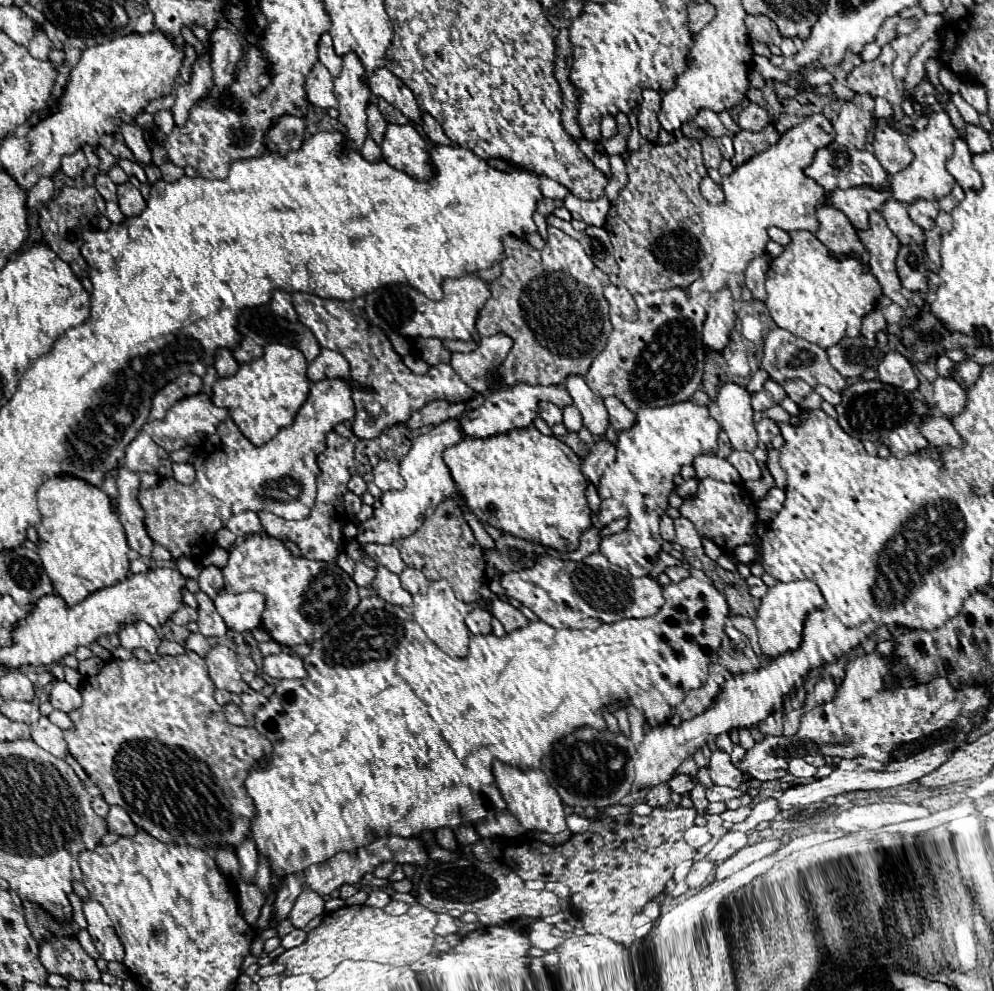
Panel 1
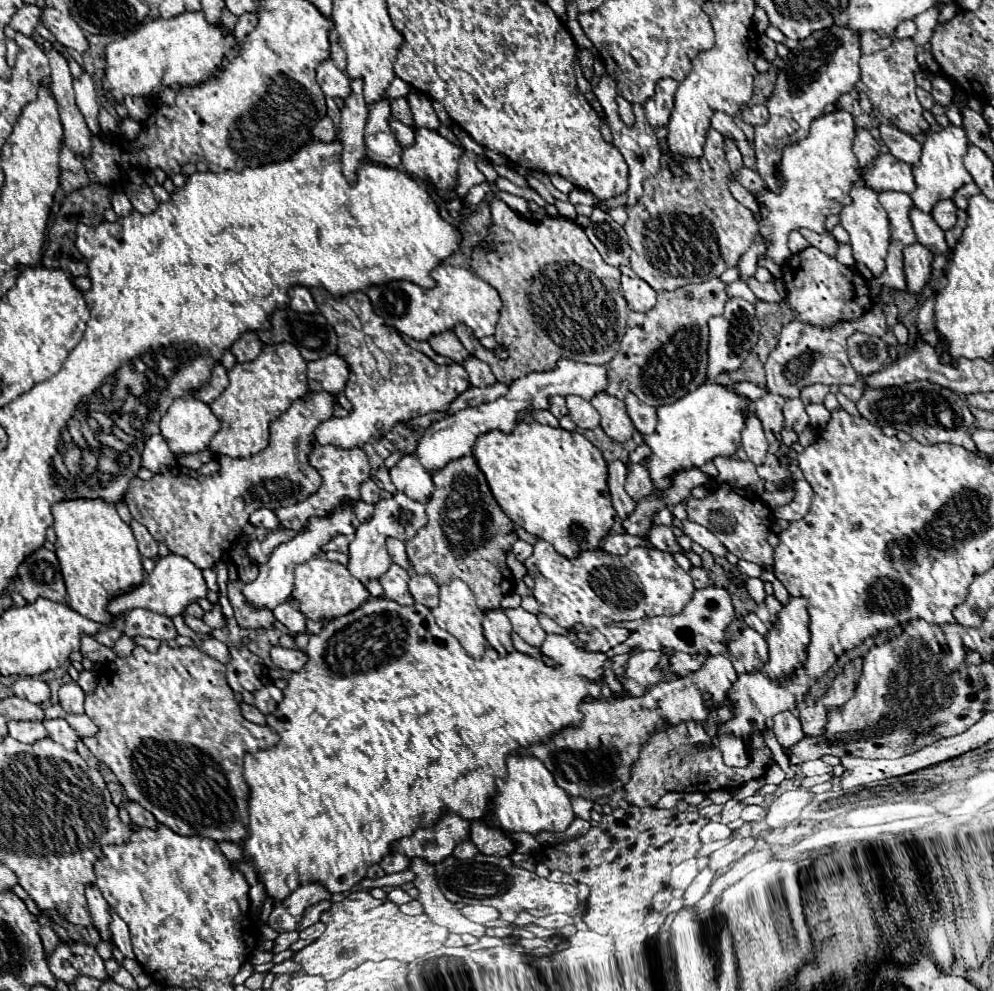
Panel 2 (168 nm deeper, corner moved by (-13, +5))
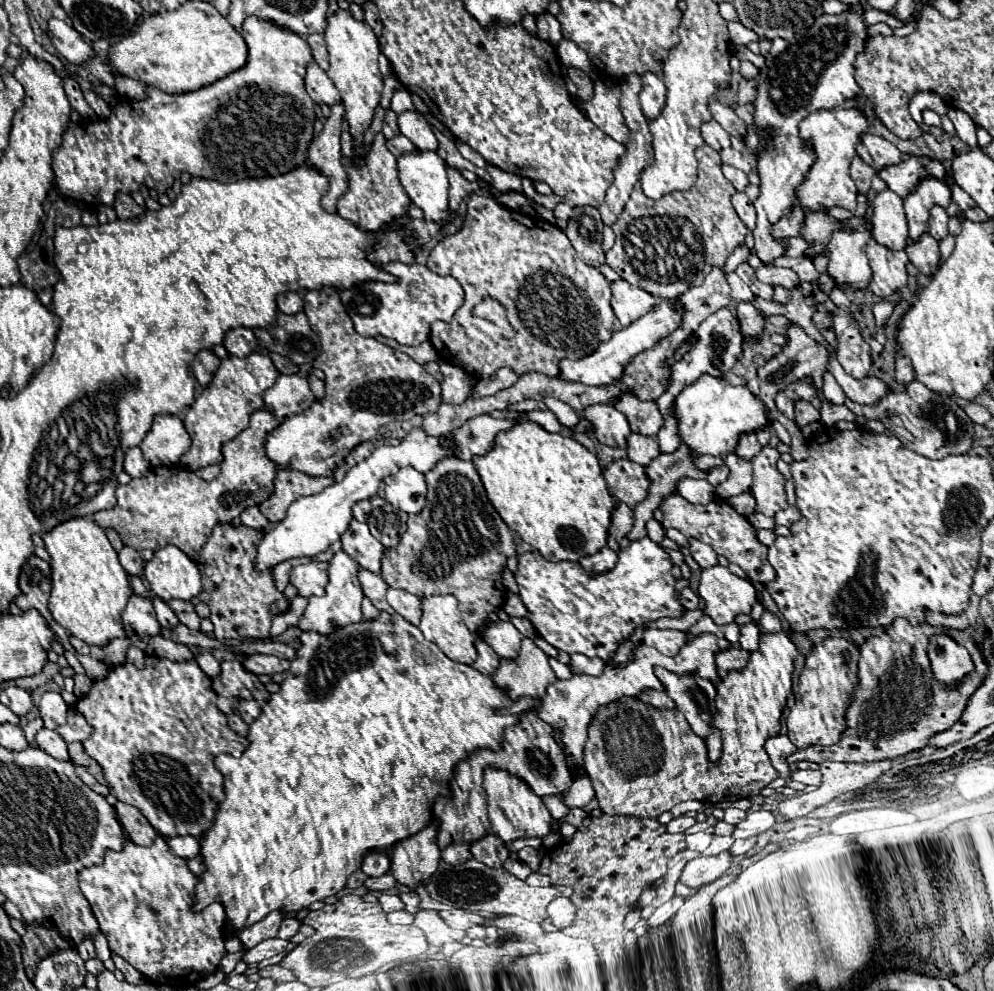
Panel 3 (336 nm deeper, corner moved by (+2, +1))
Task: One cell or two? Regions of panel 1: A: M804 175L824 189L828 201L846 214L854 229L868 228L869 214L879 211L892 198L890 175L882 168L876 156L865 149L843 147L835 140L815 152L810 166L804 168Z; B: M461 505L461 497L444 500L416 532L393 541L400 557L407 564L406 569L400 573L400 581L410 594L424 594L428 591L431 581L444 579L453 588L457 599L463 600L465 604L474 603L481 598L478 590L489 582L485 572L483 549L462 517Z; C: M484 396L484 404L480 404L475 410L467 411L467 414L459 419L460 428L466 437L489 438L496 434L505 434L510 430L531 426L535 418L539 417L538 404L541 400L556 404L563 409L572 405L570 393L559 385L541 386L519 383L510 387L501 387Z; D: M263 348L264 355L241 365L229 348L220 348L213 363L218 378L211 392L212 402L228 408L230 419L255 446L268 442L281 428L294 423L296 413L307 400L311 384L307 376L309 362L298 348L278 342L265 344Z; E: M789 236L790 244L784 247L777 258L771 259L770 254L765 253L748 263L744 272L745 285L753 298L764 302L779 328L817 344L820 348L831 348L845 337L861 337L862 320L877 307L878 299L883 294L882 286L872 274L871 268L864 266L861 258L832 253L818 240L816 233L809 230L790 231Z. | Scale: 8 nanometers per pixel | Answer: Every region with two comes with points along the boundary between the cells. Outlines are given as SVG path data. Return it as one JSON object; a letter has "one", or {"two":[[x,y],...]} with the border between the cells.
{"A":{"two":[[888,186],[879,188],[860,184],[847,188],[837,187],[828,198]]},"B":{"two":[[407,567],[417,567],[431,580]]},"C":"one","D":{"two":[[239,364],[232,375],[218,377]]},"E":{"two":[[771,259],[765,273],[764,289],[766,297],[764,301]]}}

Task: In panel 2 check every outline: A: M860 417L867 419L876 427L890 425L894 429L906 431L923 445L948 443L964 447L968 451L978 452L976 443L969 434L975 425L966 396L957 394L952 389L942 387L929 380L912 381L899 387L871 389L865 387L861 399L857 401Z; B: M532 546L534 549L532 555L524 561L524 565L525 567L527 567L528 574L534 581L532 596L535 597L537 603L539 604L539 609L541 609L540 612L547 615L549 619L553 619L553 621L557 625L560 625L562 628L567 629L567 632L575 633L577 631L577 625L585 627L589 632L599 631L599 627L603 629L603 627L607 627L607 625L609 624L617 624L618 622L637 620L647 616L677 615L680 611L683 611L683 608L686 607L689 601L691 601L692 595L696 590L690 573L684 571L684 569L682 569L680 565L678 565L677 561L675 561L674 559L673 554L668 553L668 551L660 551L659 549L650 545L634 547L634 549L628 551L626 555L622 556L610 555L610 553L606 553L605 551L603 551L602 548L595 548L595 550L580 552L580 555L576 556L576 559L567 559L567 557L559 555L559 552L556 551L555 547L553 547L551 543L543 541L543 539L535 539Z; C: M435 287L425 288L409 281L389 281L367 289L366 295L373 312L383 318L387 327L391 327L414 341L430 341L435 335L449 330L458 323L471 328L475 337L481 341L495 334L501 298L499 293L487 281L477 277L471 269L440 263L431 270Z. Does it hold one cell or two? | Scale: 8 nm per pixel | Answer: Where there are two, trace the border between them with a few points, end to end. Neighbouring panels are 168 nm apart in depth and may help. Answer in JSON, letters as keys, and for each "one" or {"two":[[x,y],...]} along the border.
{"A":"one","B":"one","C":"one"}

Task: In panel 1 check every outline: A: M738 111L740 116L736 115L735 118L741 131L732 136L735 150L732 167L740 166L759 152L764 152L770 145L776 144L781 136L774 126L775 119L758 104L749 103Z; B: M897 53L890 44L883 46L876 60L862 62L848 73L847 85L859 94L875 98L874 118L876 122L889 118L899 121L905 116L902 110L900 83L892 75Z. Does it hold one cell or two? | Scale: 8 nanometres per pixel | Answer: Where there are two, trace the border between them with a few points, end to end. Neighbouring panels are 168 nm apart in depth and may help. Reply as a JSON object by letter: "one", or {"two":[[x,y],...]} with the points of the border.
{"A":{"two":[[773,125],[766,125],[758,131],[741,129]]},"B":{"two":[[875,98],[882,96],[891,105],[893,110],[892,119]]}}

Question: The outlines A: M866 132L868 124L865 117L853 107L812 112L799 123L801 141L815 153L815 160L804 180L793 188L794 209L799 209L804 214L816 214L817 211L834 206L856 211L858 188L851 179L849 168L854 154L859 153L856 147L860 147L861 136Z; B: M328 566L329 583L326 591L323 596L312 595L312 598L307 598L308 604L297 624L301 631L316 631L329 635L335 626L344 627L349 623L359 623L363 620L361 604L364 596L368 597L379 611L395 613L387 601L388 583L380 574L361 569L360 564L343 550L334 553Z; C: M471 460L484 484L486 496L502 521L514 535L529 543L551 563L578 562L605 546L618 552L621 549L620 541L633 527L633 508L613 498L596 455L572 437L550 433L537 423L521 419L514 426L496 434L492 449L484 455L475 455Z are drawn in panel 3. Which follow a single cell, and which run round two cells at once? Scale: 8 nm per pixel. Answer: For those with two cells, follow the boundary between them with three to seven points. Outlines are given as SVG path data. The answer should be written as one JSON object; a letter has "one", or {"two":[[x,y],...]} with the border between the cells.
{"A":"one","B":{"two":[[361,569],[357,573],[357,579],[364,595]]},"C":{"two":[[615,500],[610,512],[610,523],[606,537],[607,545]]}}

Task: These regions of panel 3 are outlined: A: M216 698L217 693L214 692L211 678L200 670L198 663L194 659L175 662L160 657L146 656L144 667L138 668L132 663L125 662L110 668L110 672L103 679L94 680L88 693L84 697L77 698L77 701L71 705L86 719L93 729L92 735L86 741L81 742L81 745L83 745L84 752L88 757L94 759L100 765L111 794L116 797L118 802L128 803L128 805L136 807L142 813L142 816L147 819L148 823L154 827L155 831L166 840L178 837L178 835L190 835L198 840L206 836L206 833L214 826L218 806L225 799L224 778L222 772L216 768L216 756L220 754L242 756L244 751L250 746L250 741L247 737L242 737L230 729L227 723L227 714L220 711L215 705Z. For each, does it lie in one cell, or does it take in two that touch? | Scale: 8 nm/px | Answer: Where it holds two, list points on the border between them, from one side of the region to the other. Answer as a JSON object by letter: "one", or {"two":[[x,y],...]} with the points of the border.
{"A":"one"}

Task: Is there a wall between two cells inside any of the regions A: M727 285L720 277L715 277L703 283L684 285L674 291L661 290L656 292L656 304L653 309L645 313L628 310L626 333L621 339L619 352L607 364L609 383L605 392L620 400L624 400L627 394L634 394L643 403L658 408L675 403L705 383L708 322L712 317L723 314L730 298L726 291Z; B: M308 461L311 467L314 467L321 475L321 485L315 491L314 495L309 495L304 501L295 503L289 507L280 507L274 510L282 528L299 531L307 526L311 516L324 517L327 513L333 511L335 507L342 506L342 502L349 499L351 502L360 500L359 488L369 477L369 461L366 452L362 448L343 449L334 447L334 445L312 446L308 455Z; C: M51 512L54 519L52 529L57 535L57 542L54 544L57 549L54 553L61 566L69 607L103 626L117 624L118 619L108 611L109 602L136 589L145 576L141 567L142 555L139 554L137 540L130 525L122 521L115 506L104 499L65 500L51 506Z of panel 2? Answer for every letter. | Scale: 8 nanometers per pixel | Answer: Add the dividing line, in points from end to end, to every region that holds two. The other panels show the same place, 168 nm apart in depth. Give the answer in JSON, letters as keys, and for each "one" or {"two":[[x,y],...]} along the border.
{"A":"one","B":"one","C":"one"}

